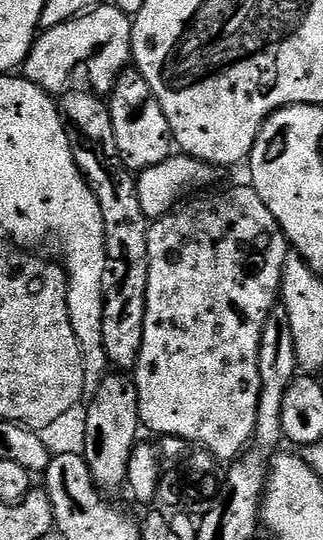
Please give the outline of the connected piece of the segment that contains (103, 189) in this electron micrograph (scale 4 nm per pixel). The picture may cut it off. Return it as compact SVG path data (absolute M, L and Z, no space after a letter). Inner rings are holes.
M67 90L61 93L57 101L58 113L66 124L68 142L72 146L72 154L78 163L78 169L82 171L82 177L86 185L96 194L96 202L100 202L100 210L104 214L104 234L106 235L106 259L112 268L112 279L106 290L104 302L104 350L106 359L118 370L133 370L138 367L140 350L144 342L144 318L146 317L146 288L148 282L148 270L150 259L148 258L148 234L150 224L146 219L144 210L140 210L140 198L138 197L138 182L135 173L122 163L122 152L116 146L116 134L112 130L112 118L110 117L110 105L101 95L93 91L74 92Z

